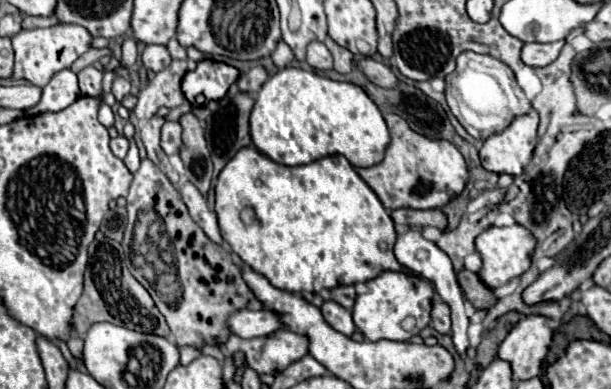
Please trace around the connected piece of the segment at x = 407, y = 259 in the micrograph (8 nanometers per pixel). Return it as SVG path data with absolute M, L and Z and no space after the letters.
M405 226L405 228L399 230L399 238L397 238L397 244L395 244L395 258L399 260L401 266L417 272L423 278L429 278L437 286L437 294L451 306L451 322L453 322L451 336L453 336L455 350L457 350L461 360L467 360L467 348L469 348L467 326L469 326L469 316L465 312L465 304L463 304L461 288L459 288L459 282L457 282L457 274L453 270L453 264L451 264L449 256L435 242L423 238L421 230L423 228L419 228L419 226Z

